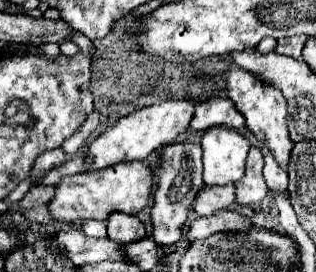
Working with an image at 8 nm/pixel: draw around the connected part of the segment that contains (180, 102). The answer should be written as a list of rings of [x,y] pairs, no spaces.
[[[169,97],[165,101],[159,101],[151,107],[143,107],[101,133],[97,139],[89,143],[89,159],[93,161],[91,169],[103,169],[121,161],[135,161],[135,159],[145,159],[153,151],[171,145],[177,141],[179,135],[183,135],[189,129],[189,121],[195,113],[195,101],[193,99],[177,99]]]

